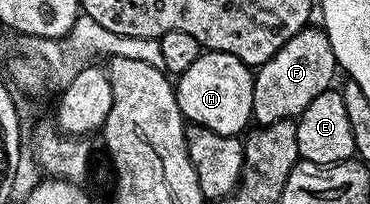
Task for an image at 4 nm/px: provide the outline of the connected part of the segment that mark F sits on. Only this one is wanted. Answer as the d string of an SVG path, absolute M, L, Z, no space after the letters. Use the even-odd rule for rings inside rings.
M319 26L303 27L278 53L263 65L255 68L254 105L252 117L257 124L267 125L283 119L295 120L318 97L318 93L333 86L332 78L338 75L338 64L328 35Z

